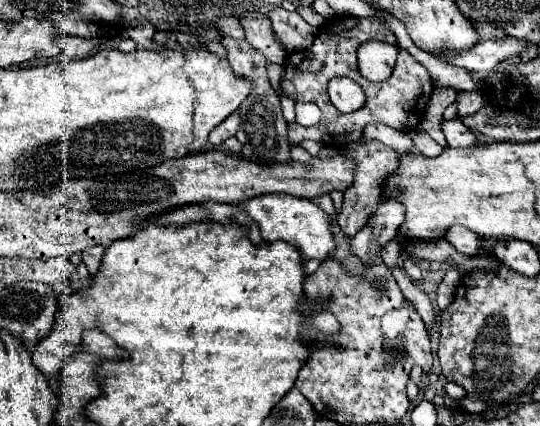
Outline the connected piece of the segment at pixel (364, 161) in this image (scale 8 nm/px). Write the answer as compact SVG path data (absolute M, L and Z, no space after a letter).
M368 142L364 146L352 146L348 150L344 150L346 156L352 156L352 160L356 160L356 176L350 188L346 188L344 192L344 206L338 212L338 224L342 228L342 232L346 236L354 236L360 228L364 228L364 224L368 222L370 214L374 212L374 208L378 206L380 198L382 198L382 186L386 182L386 178L390 174L396 172L402 154L396 152L394 148L388 148L380 142Z

